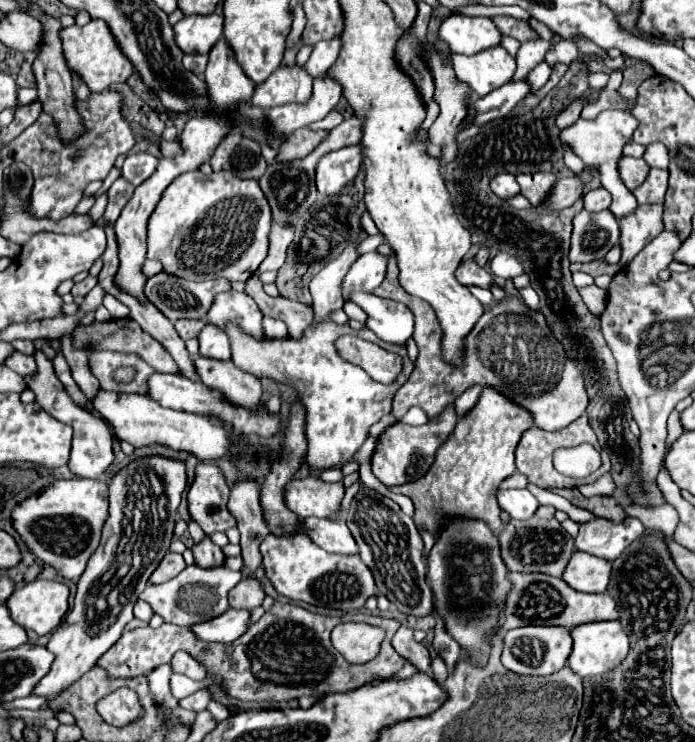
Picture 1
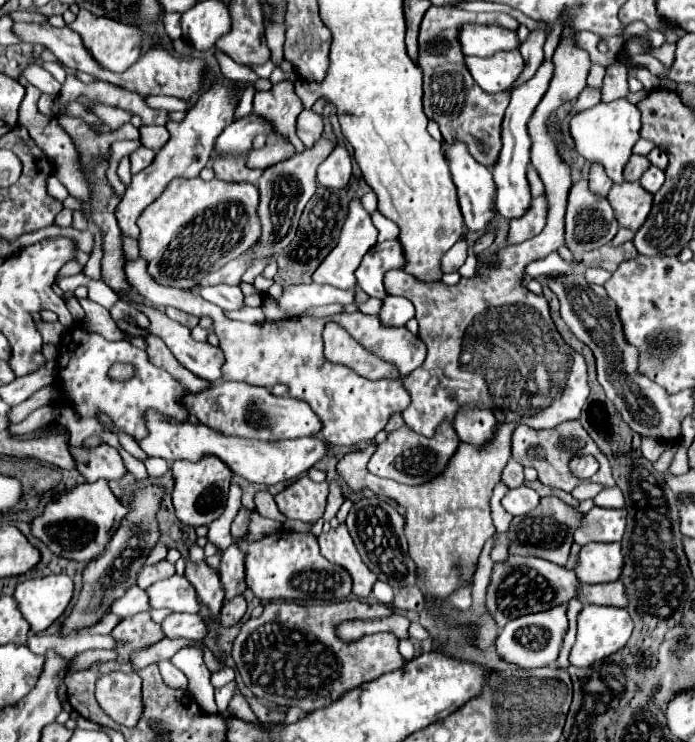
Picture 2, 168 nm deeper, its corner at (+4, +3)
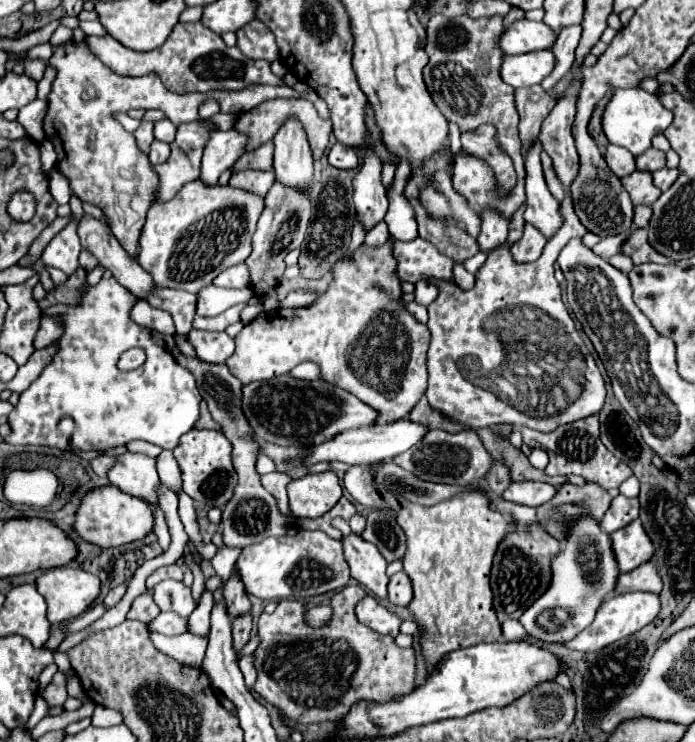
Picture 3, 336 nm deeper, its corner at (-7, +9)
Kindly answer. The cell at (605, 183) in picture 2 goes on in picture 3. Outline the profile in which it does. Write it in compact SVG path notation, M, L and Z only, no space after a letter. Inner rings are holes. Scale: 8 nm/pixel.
M608 145L606 149L606 161L608 161L608 167L614 175L618 177L626 177L630 173L636 171L634 167L634 155L624 149L624 147L616 147L616 145Z

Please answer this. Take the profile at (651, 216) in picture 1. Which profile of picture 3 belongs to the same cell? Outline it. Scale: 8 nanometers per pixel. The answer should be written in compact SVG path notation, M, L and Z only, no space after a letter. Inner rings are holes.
M634 171L632 175L622 179L624 189L630 193L634 205L652 205L660 197L660 189L652 183L652 173Z

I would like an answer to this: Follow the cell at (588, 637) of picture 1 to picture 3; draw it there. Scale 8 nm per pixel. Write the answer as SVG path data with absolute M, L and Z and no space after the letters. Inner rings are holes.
M624 593L624 595L616 595L612 599L606 599L604 605L600 605L598 613L596 613L596 619L584 629L580 631L580 635L576 635L574 639L570 639L568 643L562 643L564 647L569 647L576 651L584 651L584 653L590 653L590 651L600 651L602 647L622 639L622 637L628 637L636 631L640 631L642 627L646 627L648 623L652 623L652 619L660 613L660 597L656 593Z

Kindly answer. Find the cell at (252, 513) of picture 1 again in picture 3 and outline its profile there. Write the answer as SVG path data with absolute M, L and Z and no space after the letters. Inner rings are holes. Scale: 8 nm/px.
M232 573L232 577L224 585L224 605L230 619L236 619L250 611L250 601L248 601L248 595L244 593L244 585L238 573Z

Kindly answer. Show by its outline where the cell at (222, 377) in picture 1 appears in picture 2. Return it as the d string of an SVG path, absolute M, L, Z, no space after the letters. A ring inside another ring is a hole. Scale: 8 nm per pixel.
M139 305L135 307L149 317L149 331L165 341L165 345L185 369L209 383L221 381L221 365L225 363L225 357L219 347L213 347L207 341L199 343L191 339L189 329L185 325L179 325L177 321L171 321L161 309Z

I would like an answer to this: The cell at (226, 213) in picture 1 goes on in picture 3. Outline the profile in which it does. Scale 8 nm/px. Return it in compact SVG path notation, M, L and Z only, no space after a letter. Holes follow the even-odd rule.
M198 179L186 183L174 199L154 203L148 209L140 237L138 263L152 275L158 287L198 293L202 287L212 285L212 279L220 271L242 263L250 255L250 241L262 209L264 199L248 191L230 185L206 187Z

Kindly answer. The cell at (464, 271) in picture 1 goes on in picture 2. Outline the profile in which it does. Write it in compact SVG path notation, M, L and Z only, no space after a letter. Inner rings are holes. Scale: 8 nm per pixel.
M461 239L457 241L441 259L441 271L443 273L453 273L459 271L459 267L465 263L467 259L467 243Z

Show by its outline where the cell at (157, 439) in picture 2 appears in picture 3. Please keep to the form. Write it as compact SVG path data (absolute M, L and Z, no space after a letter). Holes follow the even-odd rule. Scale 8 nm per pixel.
M398 419L392 423L384 425L374 425L374 427L362 427L362 429L352 429L336 435L332 441L322 443L318 447L310 447L310 455L304 459L304 465L318 463L318 461L342 461L342 463L374 463L382 459L394 459L396 455L408 451L414 447L430 429L422 423L414 423L410 419Z

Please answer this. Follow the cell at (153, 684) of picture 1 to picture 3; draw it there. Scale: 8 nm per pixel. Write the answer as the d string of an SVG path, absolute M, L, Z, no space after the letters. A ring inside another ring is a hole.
M204 593L198 607L188 617L188 631L194 635L208 635L210 631L210 611L212 611L212 593Z

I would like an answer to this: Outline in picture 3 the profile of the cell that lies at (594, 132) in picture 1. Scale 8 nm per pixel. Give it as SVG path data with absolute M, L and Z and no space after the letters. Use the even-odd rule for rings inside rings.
M616 89L612 95L612 101L604 111L602 129L610 143L626 147L632 155L640 155L652 145L654 135L660 135L666 127L670 127L672 119L674 119L672 111L668 111L660 103L658 95L648 93L644 89Z

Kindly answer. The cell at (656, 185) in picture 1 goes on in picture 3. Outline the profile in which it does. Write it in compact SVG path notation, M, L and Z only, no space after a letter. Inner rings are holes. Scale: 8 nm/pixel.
M664 167L664 169L658 169L658 171L652 173L652 175L654 175L654 185L660 187L662 191L666 191L666 189L676 181L678 169L668 169L668 167Z

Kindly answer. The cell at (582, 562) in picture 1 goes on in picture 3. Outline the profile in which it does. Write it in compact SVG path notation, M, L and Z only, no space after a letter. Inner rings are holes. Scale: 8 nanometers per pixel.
M634 519L628 527L622 527L620 531L614 531L612 535L612 549L620 567L620 573L628 573L642 563L650 561L654 555L652 541L648 539L648 533L644 531L640 519Z

